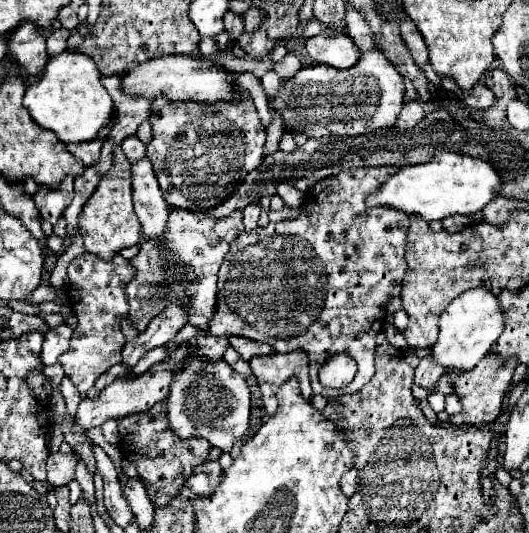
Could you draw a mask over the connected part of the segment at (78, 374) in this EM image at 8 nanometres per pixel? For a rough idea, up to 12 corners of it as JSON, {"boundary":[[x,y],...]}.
{"boundary":[[120,253],[68,265],[78,317],[60,363],[80,393],[120,363],[134,275]]}

